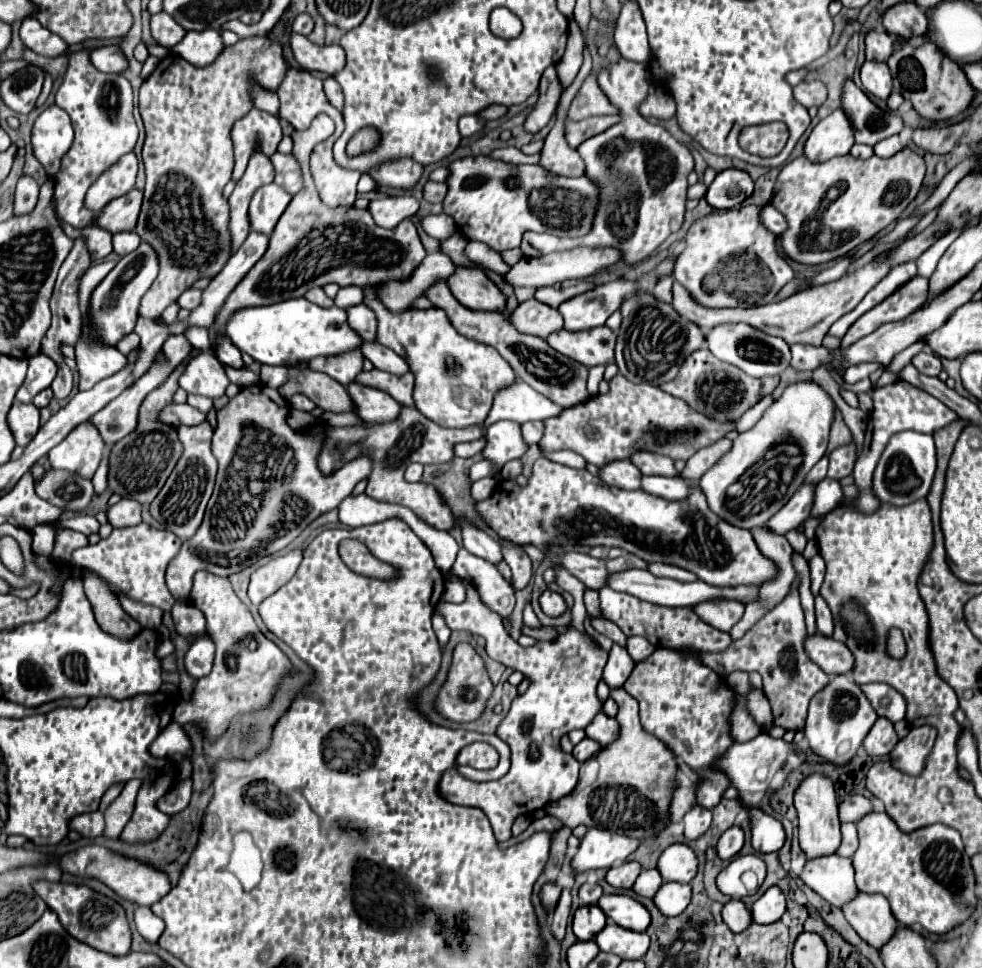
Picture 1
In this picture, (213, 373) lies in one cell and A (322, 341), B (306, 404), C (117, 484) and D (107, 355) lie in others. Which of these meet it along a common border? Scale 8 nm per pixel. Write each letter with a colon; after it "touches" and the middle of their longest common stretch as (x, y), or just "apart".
A: apart
B: apart
C: touches (182, 373)
D: apart

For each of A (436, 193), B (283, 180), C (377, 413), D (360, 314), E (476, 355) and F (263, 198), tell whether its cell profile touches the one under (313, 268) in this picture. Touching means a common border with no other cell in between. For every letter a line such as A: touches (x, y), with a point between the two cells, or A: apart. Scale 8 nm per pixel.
A: apart
B: touches (301, 171)
C: apart
D: apart
E: touches (371, 284)
F: touches (281, 215)

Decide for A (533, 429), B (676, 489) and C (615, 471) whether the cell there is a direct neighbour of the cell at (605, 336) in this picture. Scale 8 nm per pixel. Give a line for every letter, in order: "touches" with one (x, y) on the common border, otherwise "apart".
A: apart
B: apart
C: apart

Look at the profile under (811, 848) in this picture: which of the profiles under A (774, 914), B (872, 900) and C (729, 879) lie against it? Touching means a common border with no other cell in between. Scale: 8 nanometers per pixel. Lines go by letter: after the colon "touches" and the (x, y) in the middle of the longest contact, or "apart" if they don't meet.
A: apart
B: apart
C: apart

